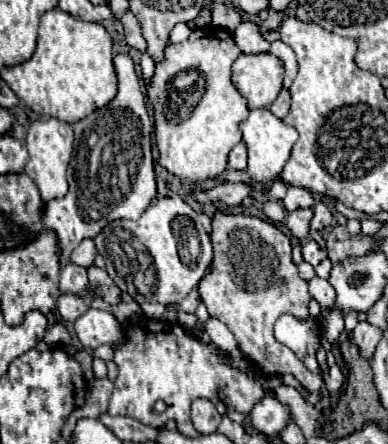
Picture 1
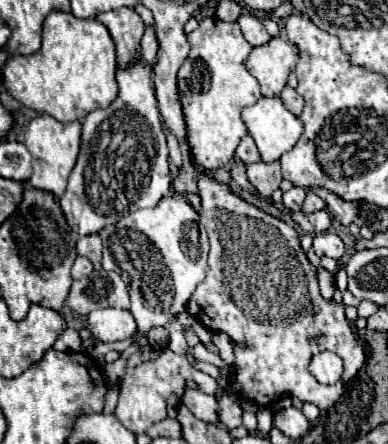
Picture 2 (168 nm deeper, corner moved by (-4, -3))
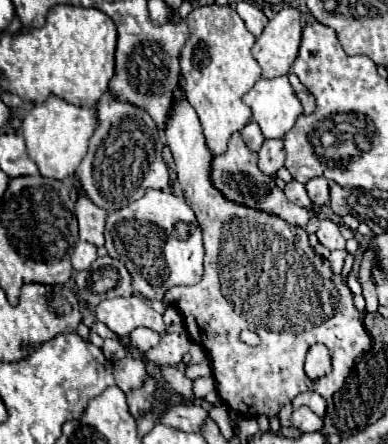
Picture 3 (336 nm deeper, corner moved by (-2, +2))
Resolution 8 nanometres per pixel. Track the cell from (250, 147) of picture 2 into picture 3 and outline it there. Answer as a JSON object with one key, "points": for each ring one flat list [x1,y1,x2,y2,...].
{"points":[[249,121,249,123,243,127,241,135,243,135,245,143,247,143,253,151,257,151,257,149,263,145,263,141,265,141,265,139,263,139,263,133,261,133,259,125,255,125,255,121]]}

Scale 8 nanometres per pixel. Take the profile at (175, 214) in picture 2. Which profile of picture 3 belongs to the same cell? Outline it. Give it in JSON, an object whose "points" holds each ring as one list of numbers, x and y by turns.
{"points":[[147,189,147,193,139,201,133,201,131,205,111,213,105,225,105,249,111,257,123,261,123,265,133,275,135,293,147,299,163,301,163,293,169,287,195,285,203,277,203,253,205,251,203,251,203,241,201,241,201,229,197,225,195,213,185,203,183,195,177,195,177,193]]}

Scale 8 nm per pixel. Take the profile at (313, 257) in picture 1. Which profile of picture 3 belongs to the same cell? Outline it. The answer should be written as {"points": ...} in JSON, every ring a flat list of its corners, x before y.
{"points":[[323,219,321,221,321,225,317,229,317,237,319,237,319,243,323,243,331,251,345,249,345,239,339,233,339,227,331,219]]}

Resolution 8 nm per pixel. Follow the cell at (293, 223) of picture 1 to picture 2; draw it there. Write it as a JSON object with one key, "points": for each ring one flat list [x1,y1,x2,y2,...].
{"points":[[307,192,307,198,303,202,303,212,311,214,311,212,317,212,317,210,323,210,323,208,325,208,325,202,319,196,315,196,313,192]]}

